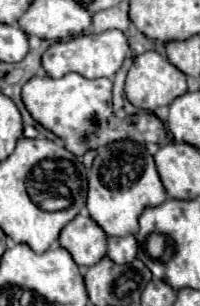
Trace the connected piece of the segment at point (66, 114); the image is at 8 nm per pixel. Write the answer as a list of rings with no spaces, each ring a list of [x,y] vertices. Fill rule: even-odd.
[[[66,74],[62,78],[34,76],[24,84],[22,100],[32,118],[46,130],[60,136],[66,142],[66,148],[78,158],[90,148],[104,146],[112,140],[124,140],[128,136],[134,136],[136,142],[154,142],[160,146],[168,138],[168,130],[152,114],[134,116],[130,122],[120,120],[112,112],[112,80],[108,78],[88,80],[80,74]]]

